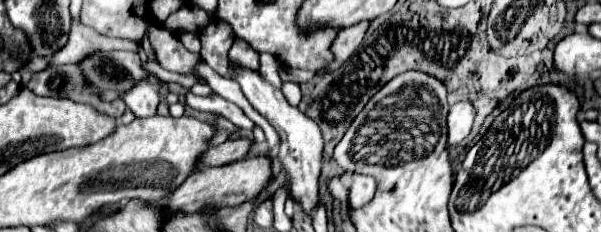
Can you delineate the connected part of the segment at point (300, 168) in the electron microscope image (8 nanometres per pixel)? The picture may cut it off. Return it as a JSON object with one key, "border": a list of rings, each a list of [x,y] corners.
{"border":[[[231,68],[231,78],[239,82],[245,98],[251,102],[251,106],[269,120],[269,124],[277,130],[281,142],[279,142],[279,152],[277,160],[285,168],[291,180],[291,196],[303,206],[305,214],[311,214],[317,206],[317,192],[319,192],[319,174],[321,174],[321,150],[323,150],[323,136],[317,124],[299,112],[297,108],[289,106],[285,100],[283,92],[261,80],[257,72],[251,70],[241,70],[241,68]]]}

